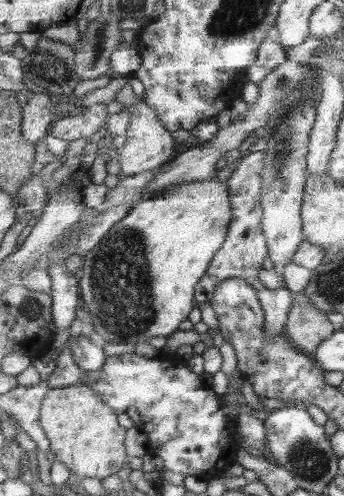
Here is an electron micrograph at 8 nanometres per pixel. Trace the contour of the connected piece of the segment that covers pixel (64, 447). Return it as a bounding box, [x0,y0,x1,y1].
[41,383,128,479]

